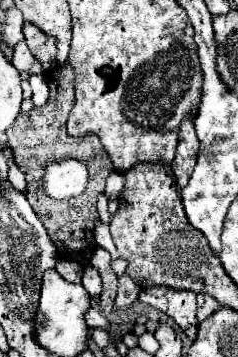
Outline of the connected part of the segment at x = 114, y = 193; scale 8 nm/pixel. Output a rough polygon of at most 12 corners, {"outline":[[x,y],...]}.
{"outline":[[123,175],[107,177],[107,199],[117,199],[123,189]]}

